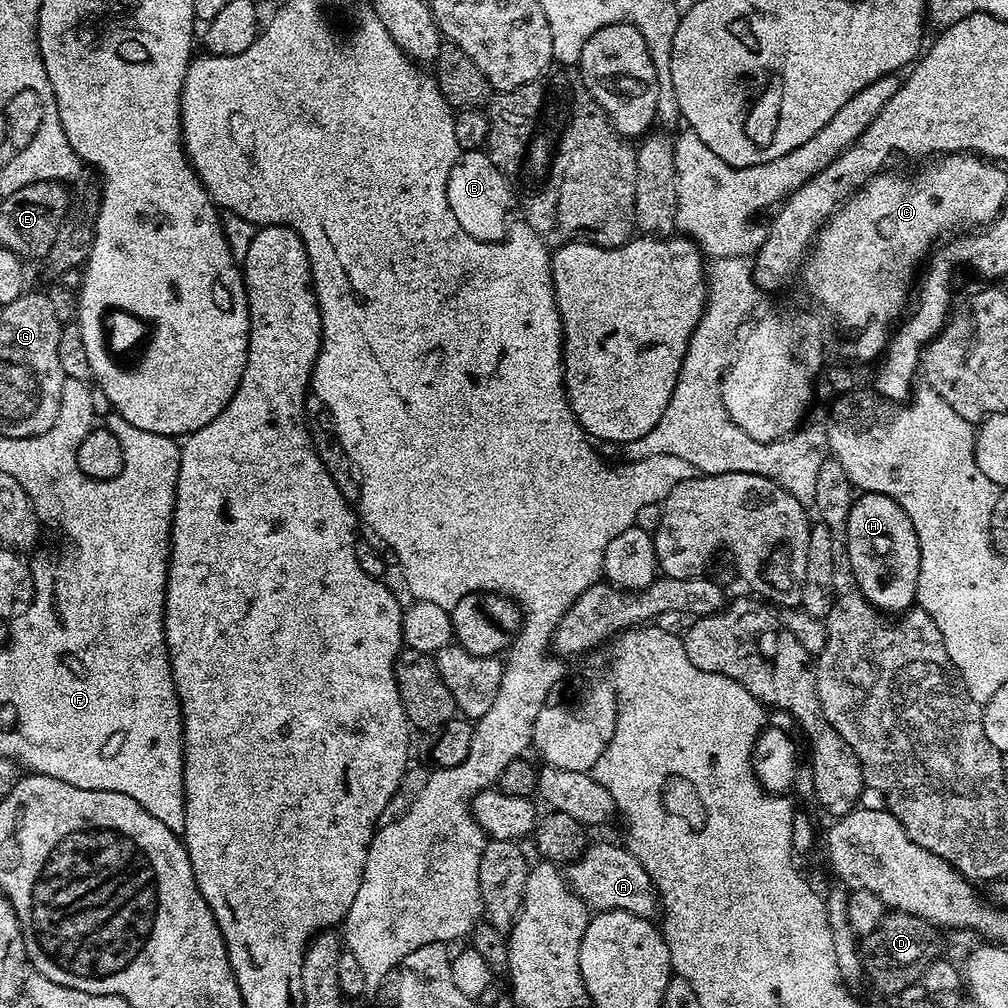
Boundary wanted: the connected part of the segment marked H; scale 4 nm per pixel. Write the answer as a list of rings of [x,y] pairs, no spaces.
[[[866,492],[852,501],[848,519],[848,553],[852,576],[860,588],[860,593],[869,604],[881,613],[903,614],[916,604],[916,587],[920,573],[920,547],[914,526],[886,494]]]

